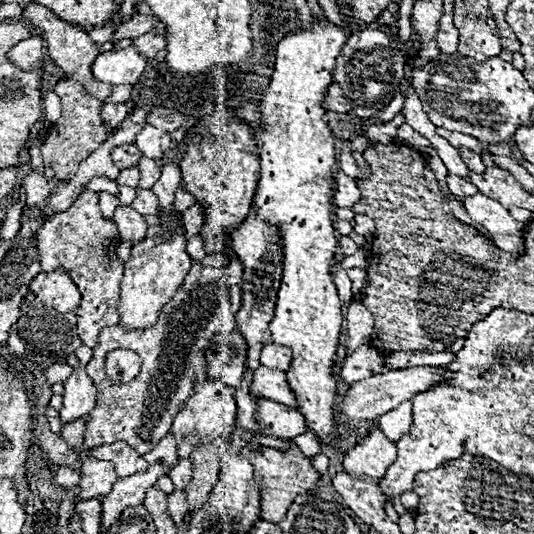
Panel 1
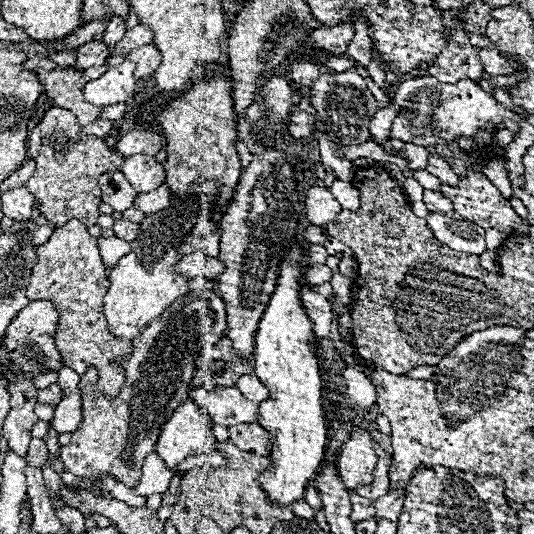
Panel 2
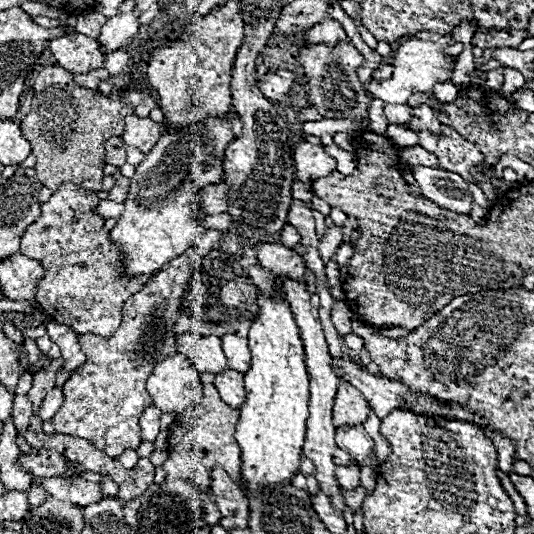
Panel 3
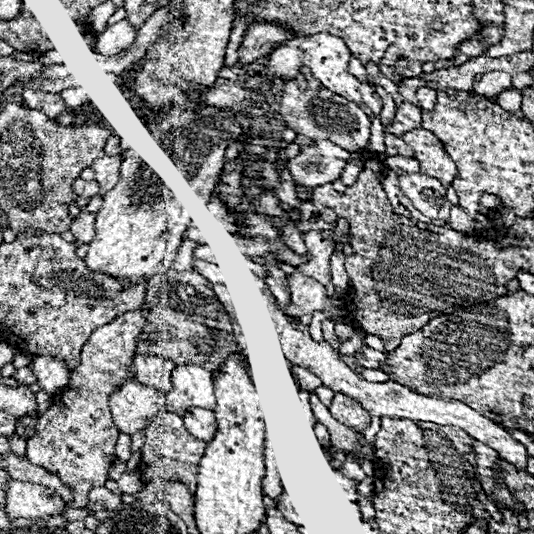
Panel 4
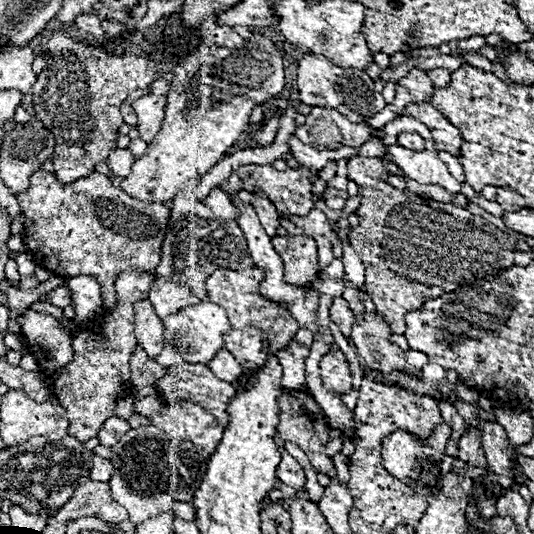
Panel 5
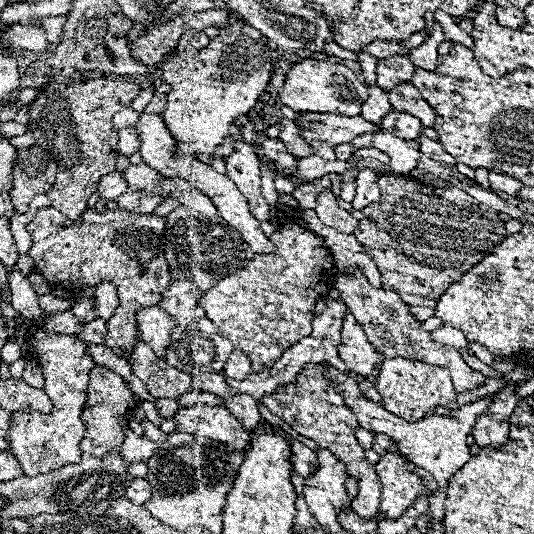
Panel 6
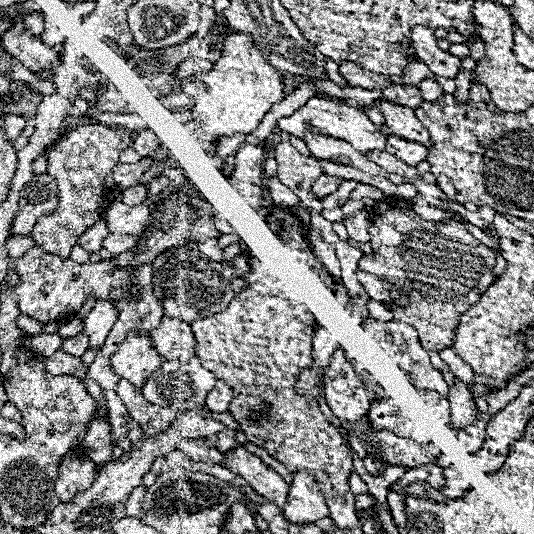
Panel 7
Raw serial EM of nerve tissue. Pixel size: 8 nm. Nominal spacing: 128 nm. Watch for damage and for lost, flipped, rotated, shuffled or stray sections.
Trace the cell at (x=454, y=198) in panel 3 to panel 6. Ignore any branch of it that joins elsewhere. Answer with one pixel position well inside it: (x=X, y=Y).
(x=405, y=154)

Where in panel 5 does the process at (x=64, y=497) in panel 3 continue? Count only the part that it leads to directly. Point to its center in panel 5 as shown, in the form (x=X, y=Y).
(x=102, y=469)

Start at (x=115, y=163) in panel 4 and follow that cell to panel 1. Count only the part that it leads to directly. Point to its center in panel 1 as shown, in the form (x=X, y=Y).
(x=152, y=143)

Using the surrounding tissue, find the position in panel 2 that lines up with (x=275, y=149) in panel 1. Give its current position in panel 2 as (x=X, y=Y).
(x=257, y=174)

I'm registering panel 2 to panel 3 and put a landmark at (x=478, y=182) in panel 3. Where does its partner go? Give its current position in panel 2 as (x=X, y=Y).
(x=485, y=220)

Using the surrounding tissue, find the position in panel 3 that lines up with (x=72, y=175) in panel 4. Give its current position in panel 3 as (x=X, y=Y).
(x=110, y=142)

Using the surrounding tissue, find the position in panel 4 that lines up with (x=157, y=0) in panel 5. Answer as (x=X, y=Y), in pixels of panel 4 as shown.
(x=127, y=55)

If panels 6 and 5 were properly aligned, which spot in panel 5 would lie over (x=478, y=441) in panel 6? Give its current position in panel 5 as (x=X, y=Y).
(x=454, y=461)

